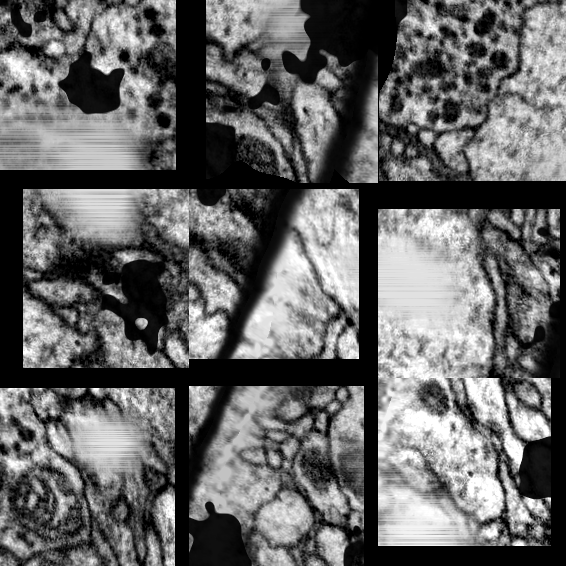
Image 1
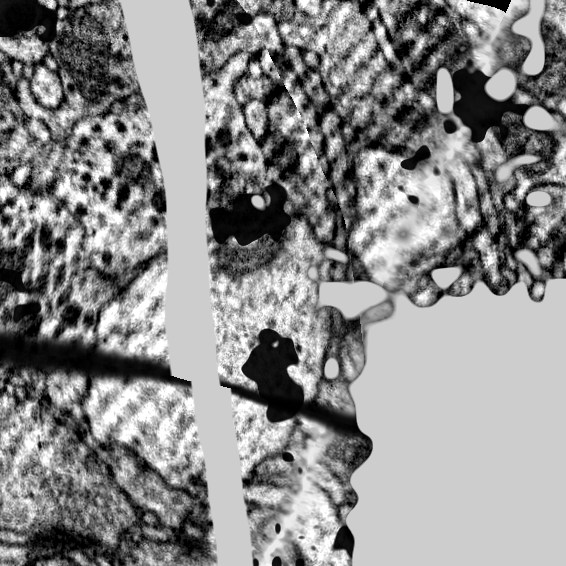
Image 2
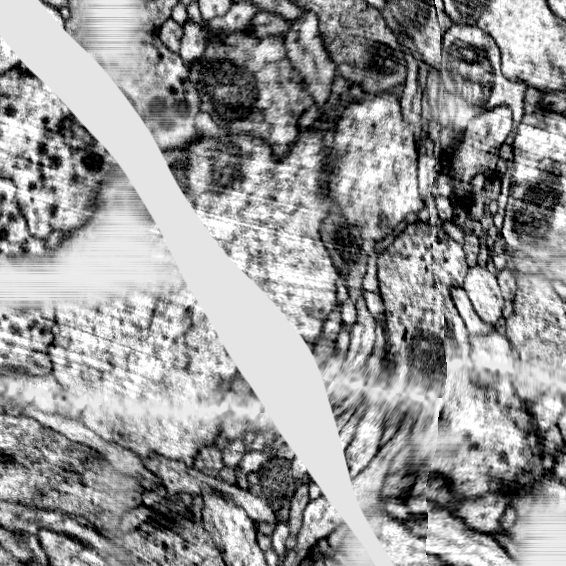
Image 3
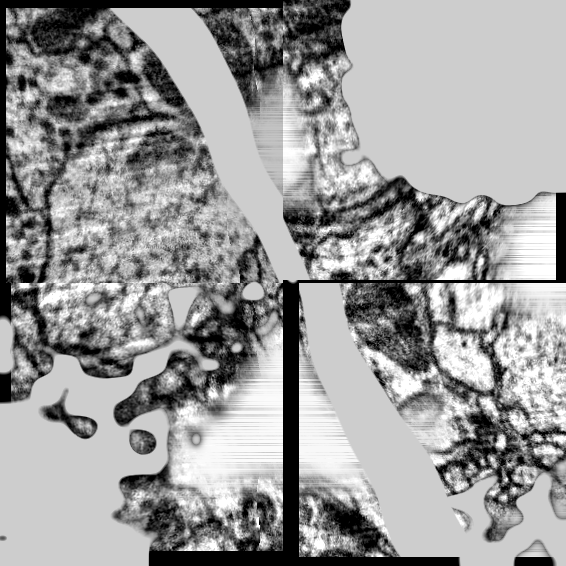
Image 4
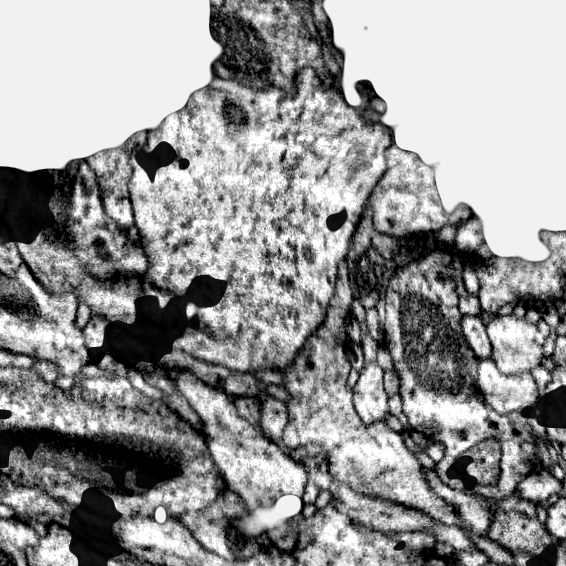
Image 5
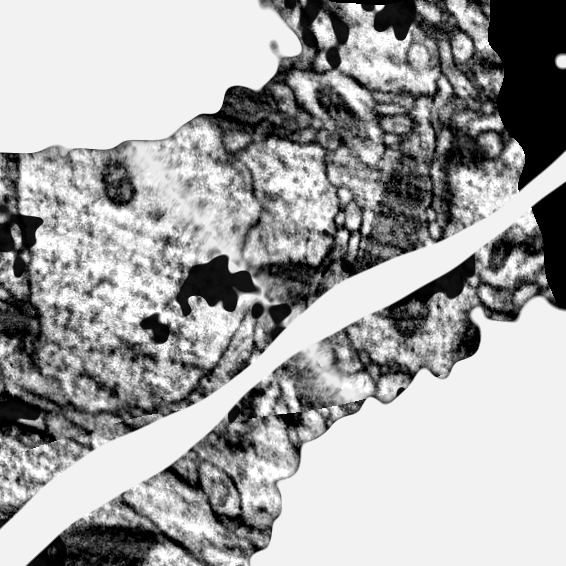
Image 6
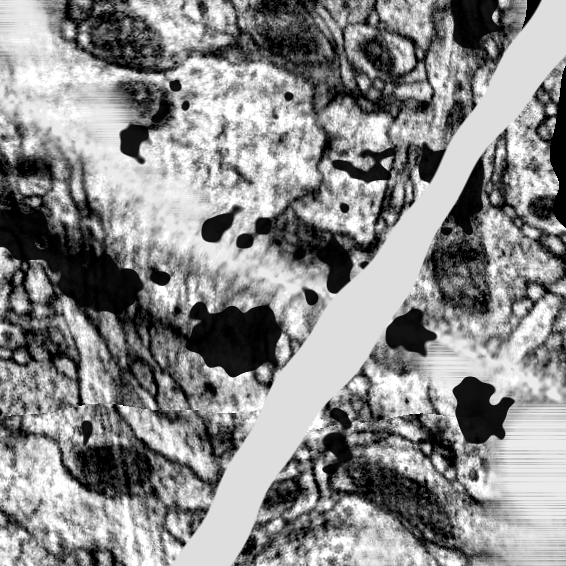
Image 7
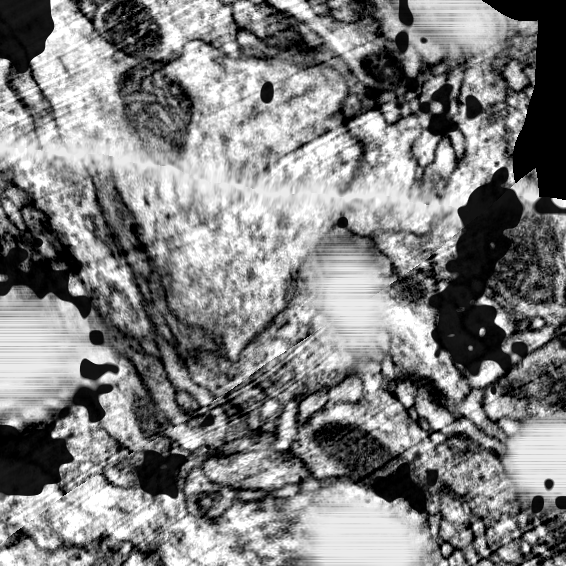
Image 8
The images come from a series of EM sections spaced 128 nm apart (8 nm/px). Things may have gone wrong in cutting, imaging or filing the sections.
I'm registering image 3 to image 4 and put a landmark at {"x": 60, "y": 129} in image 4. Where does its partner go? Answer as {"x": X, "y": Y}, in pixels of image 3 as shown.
{"x": 70, "y": 151}

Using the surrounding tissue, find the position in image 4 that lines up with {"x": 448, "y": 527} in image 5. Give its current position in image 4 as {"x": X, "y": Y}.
{"x": 356, "y": 495}

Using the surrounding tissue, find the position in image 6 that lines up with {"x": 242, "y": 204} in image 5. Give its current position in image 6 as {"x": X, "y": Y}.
{"x": 127, "y": 276}

